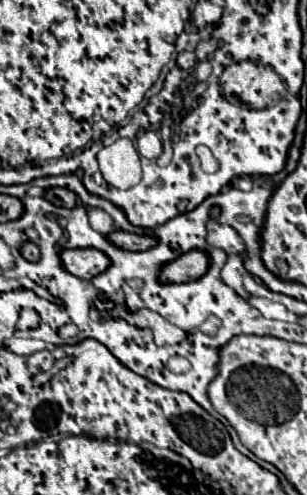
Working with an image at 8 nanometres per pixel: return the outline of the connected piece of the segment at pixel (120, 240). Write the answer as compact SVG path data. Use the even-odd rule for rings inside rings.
M112 232L108 234L108 240L114 242L118 248L124 248L124 250L136 250L136 252L142 252L142 250L150 250L158 244L158 240L154 236L138 236L138 234L132 234L132 232Z

